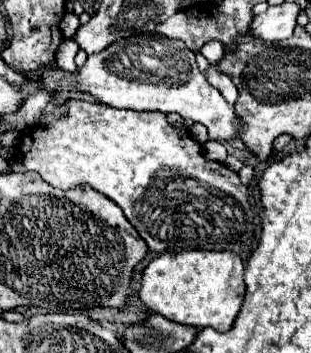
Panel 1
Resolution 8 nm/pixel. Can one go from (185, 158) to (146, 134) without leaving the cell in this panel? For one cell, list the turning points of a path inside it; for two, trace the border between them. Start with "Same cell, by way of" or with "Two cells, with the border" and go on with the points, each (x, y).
Same cell, by way of (165, 149)

